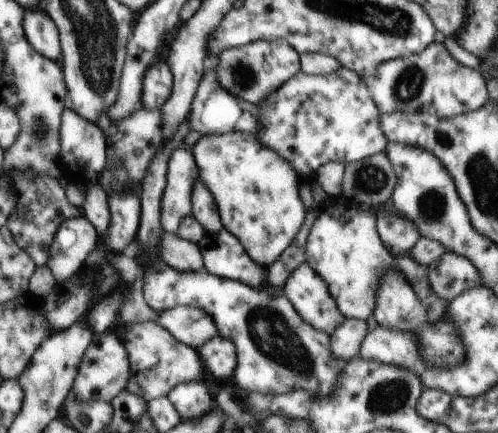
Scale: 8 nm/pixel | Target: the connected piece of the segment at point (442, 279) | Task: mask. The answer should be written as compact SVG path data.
M446 251L428 267L429 284L434 296L453 300L463 292L482 286L480 271L466 258Z

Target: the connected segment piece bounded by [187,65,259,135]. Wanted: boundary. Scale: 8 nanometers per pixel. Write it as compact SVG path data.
M212 65L206 68L205 73L202 75L187 120L191 130L196 130L202 135L222 134L232 131L244 131L254 135L257 134L258 130L256 126L259 126L258 116L258 105L230 94L226 89L221 88L217 70Z

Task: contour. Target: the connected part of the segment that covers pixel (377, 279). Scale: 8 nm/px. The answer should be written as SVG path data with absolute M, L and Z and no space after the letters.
M340 208L336 214L320 209L307 240L305 255L306 262L324 279L346 319L367 321L375 313L383 276L389 268L400 272L395 258L379 237L374 214L362 208Z

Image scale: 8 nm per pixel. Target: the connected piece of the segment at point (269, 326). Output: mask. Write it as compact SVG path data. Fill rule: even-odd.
M158 257L147 261L142 268L144 270L143 294L148 306L159 313L178 305L199 306L212 317L220 336L236 342L238 366L234 380L246 392L254 390L254 392L277 395L300 389L309 392L317 399L328 398L335 392L337 381L348 361L339 359L331 351L330 335L327 332L316 330L311 324L304 322L286 295L273 295L264 288L257 289L243 282L220 278L206 271L181 273Z

